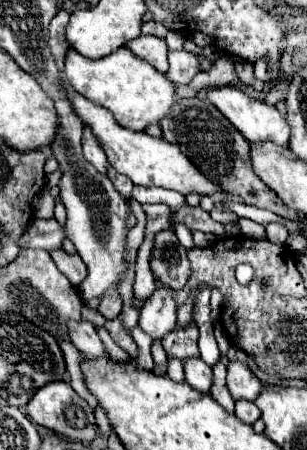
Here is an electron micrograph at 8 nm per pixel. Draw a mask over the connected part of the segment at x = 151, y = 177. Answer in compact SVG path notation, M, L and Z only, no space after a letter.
M60 78L60 88L66 92L66 98L70 100L76 116L82 120L84 126L90 126L94 138L100 142L102 150L108 156L108 162L112 164L112 168L124 176L128 176L134 184L140 186L162 186L162 188L170 188L176 190L180 194L188 194L188 192L198 192L198 194L212 194L218 192L220 188L214 186L210 180L206 180L206 176L198 174L198 168L178 150L178 146L168 144L166 140L158 140L152 138L148 134L138 134L132 130L122 128L114 116L110 114L110 110L106 110L100 104L94 104L92 100L88 100L86 96L78 94L70 84L66 84L66 80Z

